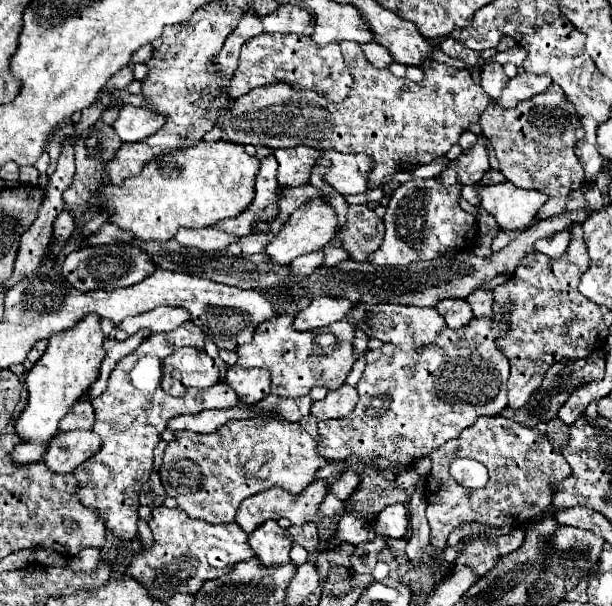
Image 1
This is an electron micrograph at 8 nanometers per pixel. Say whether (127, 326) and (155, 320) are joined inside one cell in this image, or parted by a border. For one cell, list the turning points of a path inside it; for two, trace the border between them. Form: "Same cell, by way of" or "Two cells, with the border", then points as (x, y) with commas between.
Same cell, by way of (141, 320)

